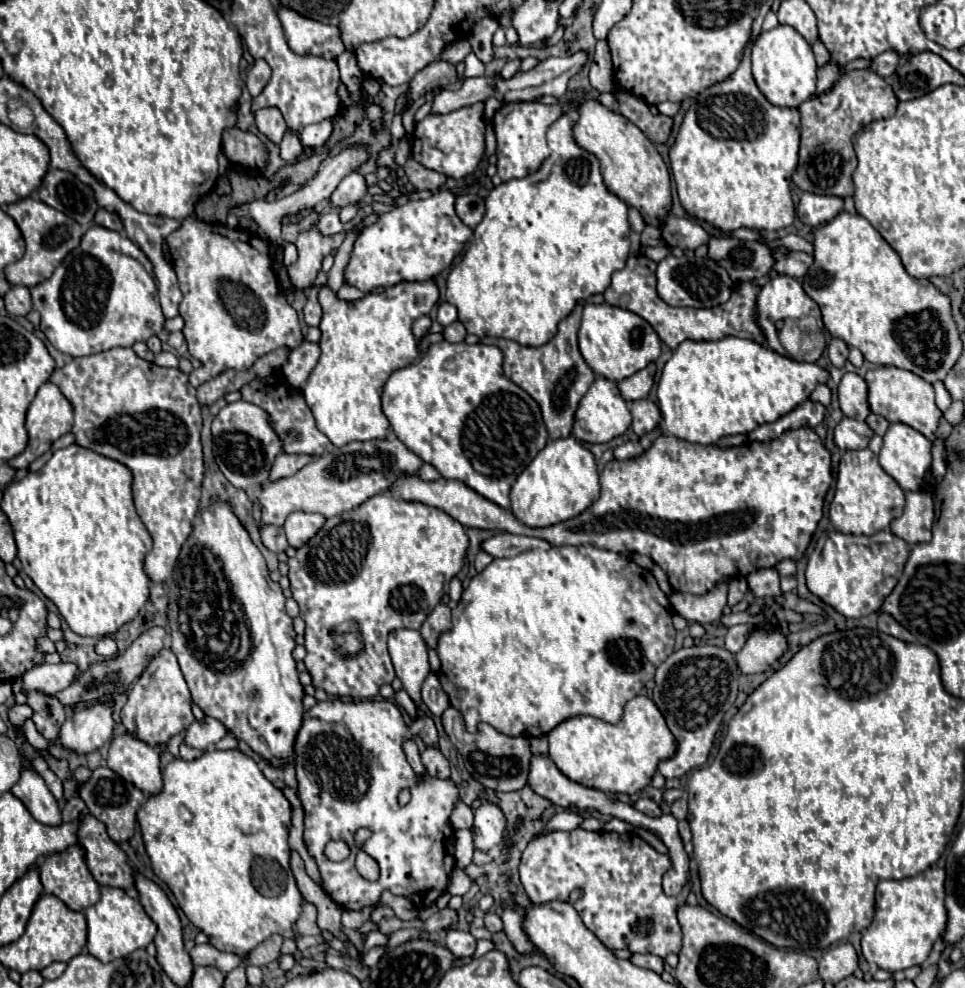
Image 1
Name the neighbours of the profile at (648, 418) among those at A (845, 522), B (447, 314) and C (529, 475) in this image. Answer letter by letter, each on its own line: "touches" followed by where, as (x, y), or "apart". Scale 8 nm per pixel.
A: apart
B: apart
C: apart

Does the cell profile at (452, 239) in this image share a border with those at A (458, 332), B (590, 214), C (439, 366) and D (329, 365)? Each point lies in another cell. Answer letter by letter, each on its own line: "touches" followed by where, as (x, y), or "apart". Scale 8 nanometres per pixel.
A: apart
B: touches (470, 238)
C: apart
D: touches (409, 280)

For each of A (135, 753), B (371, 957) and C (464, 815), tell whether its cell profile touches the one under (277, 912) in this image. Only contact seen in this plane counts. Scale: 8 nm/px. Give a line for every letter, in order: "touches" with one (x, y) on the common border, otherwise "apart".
A: touches (162, 784)
B: apart
C: apart

